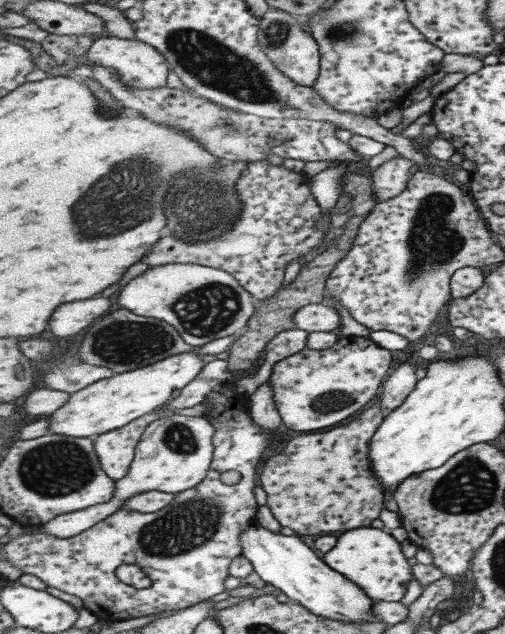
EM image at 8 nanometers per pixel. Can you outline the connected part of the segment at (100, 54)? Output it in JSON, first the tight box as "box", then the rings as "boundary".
{"box":[85,37,170,88],"boundary":[[[102,37],[94,42],[87,52],[85,59],[91,64],[100,64],[116,70],[126,86],[132,88],[162,88],[168,86],[170,65],[166,57],[155,47],[141,40],[122,39],[117,37]]]}

